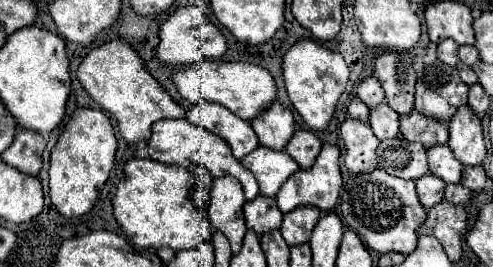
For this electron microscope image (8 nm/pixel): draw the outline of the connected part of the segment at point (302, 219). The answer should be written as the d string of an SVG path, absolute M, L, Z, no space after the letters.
M298 206L292 212L284 214L284 222L280 226L282 238L288 246L298 246L308 242L322 210L316 206Z

